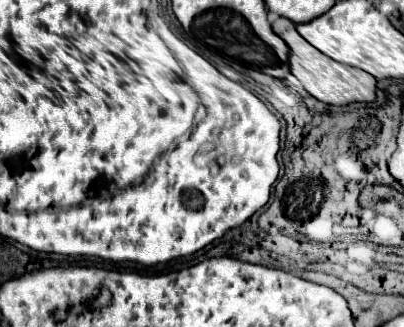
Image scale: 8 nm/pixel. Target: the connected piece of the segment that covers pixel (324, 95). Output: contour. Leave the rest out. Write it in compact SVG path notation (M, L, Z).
M277 17L273 21L273 31L283 37L291 49L291 57L289 57L289 65L291 65L291 73L303 83L303 87L319 101L327 103L327 105L349 105L349 103L357 103L357 101L373 101L375 99L375 77L369 77L369 73L361 71L361 69L353 69L353 67L345 67L345 65L337 65L337 61L329 61L329 57L325 57L323 53L317 53L317 49L313 49L295 29L295 23L285 19L285 17Z

